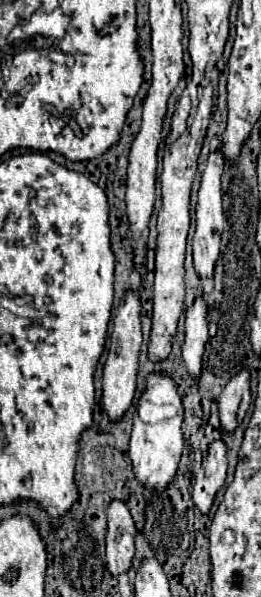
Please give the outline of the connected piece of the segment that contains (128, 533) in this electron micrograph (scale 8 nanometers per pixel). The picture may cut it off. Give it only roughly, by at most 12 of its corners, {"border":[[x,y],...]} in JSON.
{"border":[[121,500],[109,506],[107,570],[129,572],[135,522]]}

